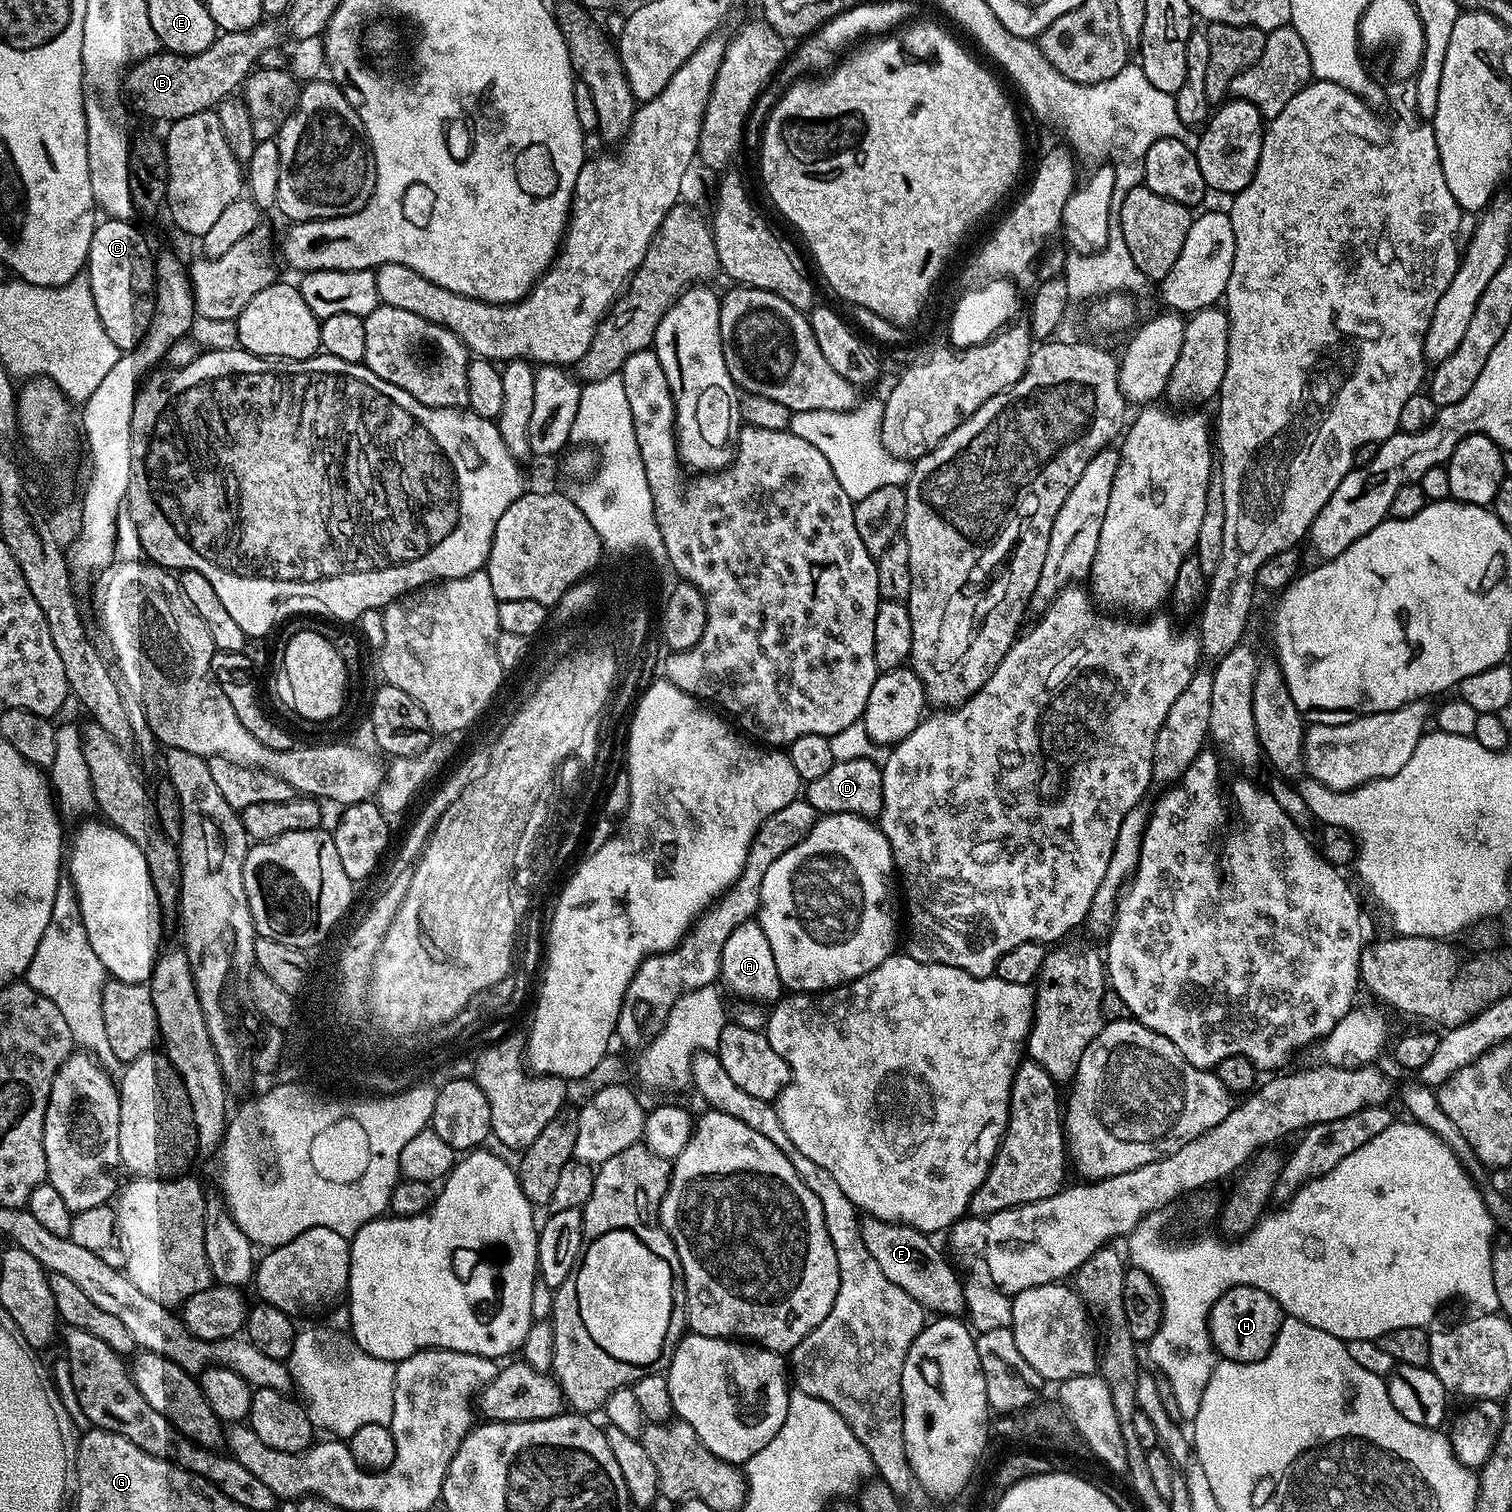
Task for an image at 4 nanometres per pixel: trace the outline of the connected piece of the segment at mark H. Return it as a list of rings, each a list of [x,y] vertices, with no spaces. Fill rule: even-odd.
[[[1239,1284],[1226,1290],[1226,1294],[1222,1294],[1218,1298],[1218,1302],[1214,1302],[1214,1306],[1207,1309],[1206,1315],[1213,1348],[1223,1359],[1245,1364],[1246,1362],[1258,1362],[1272,1349],[1274,1338],[1280,1329],[1282,1309],[1279,1302],[1269,1294],[1267,1288],[1256,1288],[1252,1284]]]

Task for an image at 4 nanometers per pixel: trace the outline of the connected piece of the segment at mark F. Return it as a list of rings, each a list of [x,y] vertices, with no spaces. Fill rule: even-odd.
[[[873,1216],[861,1219],[860,1233],[862,1242],[866,1242],[866,1250],[870,1250],[870,1258],[878,1262],[882,1274],[886,1274],[894,1286],[902,1286],[902,1290],[906,1290],[906,1294],[910,1294],[910,1298],[914,1298],[929,1313],[959,1317],[965,1311],[965,1287],[960,1284],[951,1266],[944,1261],[943,1254],[932,1245],[933,1237],[929,1233]]]

